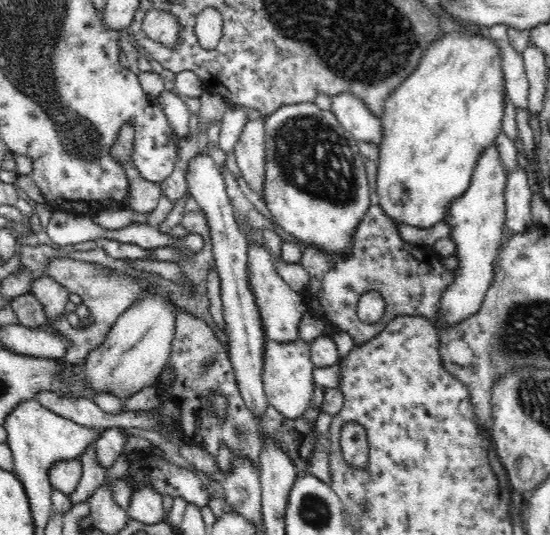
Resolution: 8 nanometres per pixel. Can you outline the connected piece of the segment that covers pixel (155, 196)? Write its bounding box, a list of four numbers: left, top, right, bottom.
[126,169,161,212]

